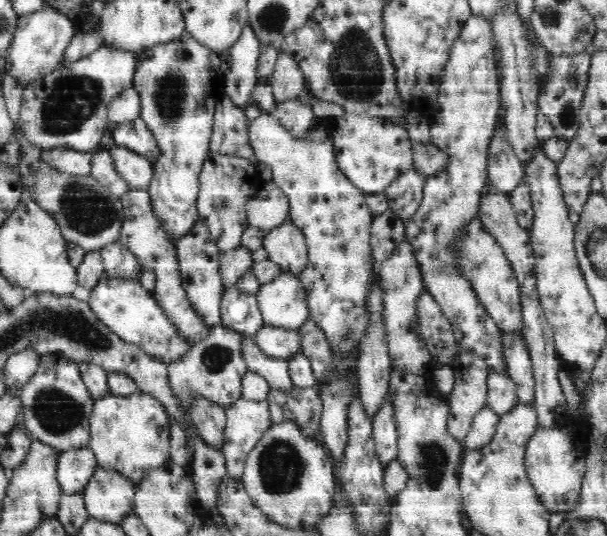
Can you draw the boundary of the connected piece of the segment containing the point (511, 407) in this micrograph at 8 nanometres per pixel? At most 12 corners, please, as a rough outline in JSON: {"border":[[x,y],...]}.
{"border":[[508,375],[488,377],[488,408],[500,418],[520,405]]}

